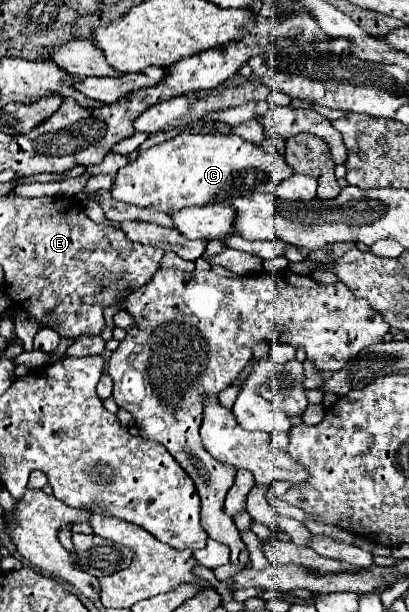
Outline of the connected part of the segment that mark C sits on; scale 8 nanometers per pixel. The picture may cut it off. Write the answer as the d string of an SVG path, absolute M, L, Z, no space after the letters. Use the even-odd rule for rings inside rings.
M177 135L161 145L155 145L147 151L141 151L139 159L127 163L115 175L113 199L123 203L133 203L139 207L153 207L157 211L177 211L183 207L201 207L207 203L223 201L227 195L251 195L255 191L275 193L277 185L293 175L293 169L287 161L271 149L263 149L251 141L241 139L239 135Z

